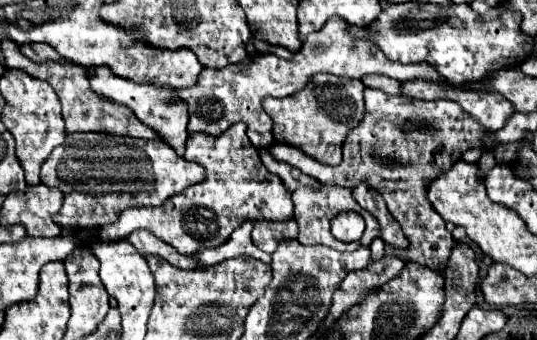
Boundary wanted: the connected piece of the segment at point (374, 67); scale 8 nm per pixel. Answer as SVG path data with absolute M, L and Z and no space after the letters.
M333 17L319 33L311 33L305 39L303 47L295 53L293 59L281 59L273 53L267 53L257 55L249 61L241 61L239 65L227 65L227 69L203 69L193 87L175 89L171 99L183 101L189 107L187 133L201 131L217 137L233 123L243 121L247 125L247 135L251 143L255 147L267 149L273 143L273 125L267 113L263 113L263 97L287 97L289 93L297 93L297 89L303 89L303 85L307 85L309 77L315 73L333 73L349 79L361 79L369 73L381 73L397 81L407 81L415 77L443 81L429 65L399 65L397 61L389 61L371 39L355 41L355 37L347 33L347 21Z

